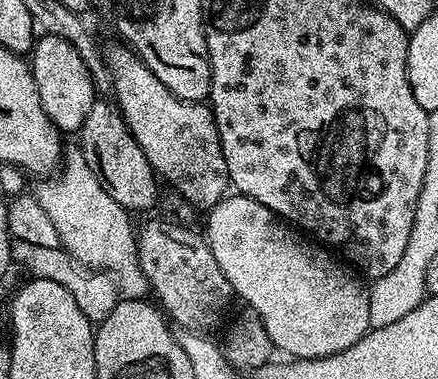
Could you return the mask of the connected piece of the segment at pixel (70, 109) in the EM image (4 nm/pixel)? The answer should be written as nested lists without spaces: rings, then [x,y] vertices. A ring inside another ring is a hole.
[[[42,33],[33,43],[31,65],[35,84],[39,88],[39,100],[43,100],[43,110],[62,132],[80,131],[87,112],[91,112],[93,95],[93,74],[85,63],[86,55],[76,50],[70,42],[54,34]]]

